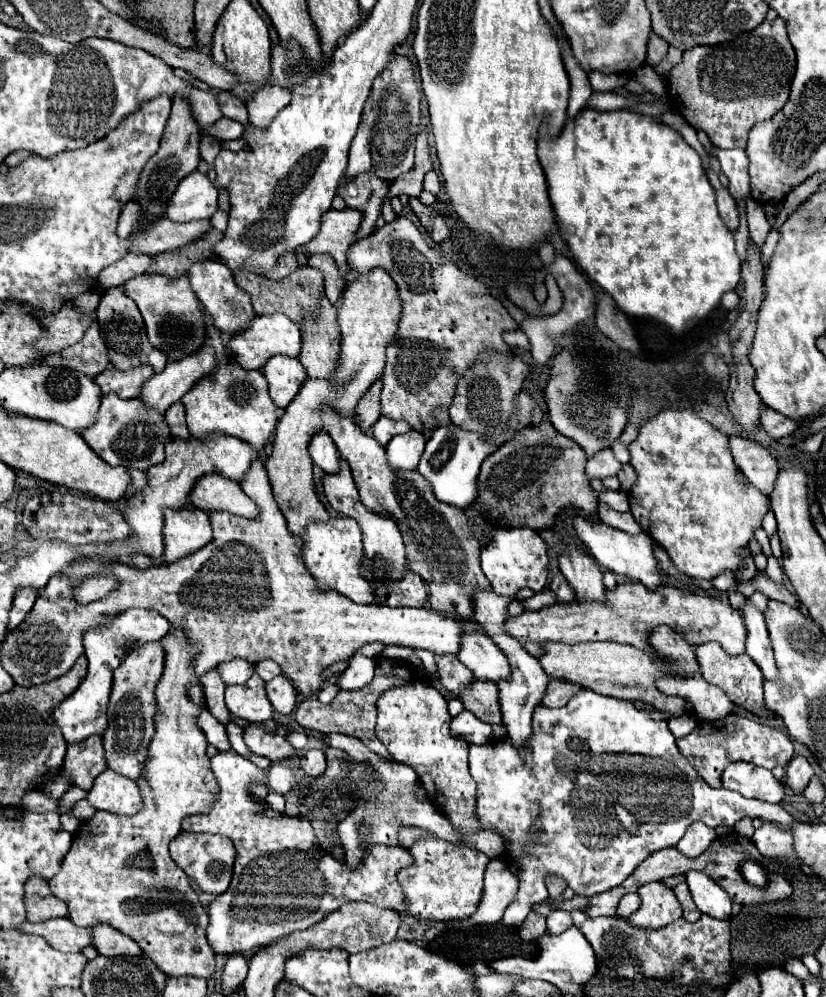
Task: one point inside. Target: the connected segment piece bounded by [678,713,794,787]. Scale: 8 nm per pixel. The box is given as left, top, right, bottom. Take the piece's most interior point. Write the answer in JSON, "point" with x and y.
{"point":[713,744]}

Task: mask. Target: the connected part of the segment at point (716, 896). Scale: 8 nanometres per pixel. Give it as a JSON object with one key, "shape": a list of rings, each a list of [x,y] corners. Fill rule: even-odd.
{"shape":[[[698,871],[686,873],[686,883],[690,887],[690,893],[694,897],[696,907],[702,913],[708,913],[716,919],[728,919],[732,911],[732,900],[719,885],[716,885],[710,877]]]}

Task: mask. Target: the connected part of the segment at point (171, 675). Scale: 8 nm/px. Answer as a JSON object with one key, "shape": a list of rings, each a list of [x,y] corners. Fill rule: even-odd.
{"shape":[[[174,629],[164,639],[162,645],[166,649],[166,667],[164,675],[156,687],[158,715],[156,715],[156,733],[150,743],[146,767],[138,779],[138,787],[142,791],[144,807],[132,817],[114,815],[108,811],[96,811],[96,815],[80,825],[74,833],[72,849],[62,861],[60,873],[52,877],[50,889],[52,893],[68,905],[70,921],[76,925],[98,925],[106,923],[120,933],[132,937],[144,955],[154,961],[154,965],[166,977],[202,977],[208,979],[214,975],[214,951],[206,941],[208,913],[200,905],[196,891],[190,887],[190,879],[186,873],[172,861],[168,853],[168,843],[182,831],[182,819],[188,815],[208,811],[214,793],[218,791],[216,779],[210,771],[210,761],[204,751],[208,747],[204,733],[196,727],[196,715],[206,707],[204,693],[192,675],[190,661],[194,657],[194,649],[188,643],[184,631]]]}

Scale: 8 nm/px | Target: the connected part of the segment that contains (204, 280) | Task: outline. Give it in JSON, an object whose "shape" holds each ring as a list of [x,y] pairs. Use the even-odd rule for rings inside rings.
{"shape":[[[215,259],[206,260],[204,263],[196,263],[196,265],[190,267],[188,277],[190,277],[190,283],[192,283],[192,289],[194,289],[196,297],[200,299],[200,303],[204,307],[204,313],[212,319],[212,323],[218,331],[238,335],[238,333],[248,329],[250,321],[256,317],[256,313],[252,309],[252,299],[248,297],[248,293],[244,293],[244,289],[240,289],[234,283],[234,275],[224,263]]]}

